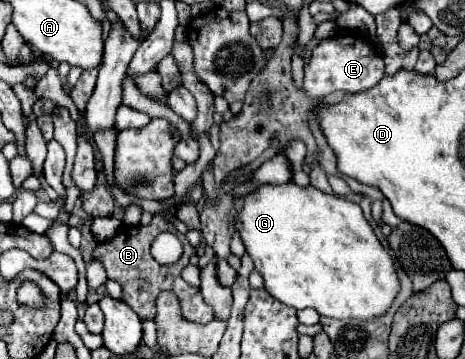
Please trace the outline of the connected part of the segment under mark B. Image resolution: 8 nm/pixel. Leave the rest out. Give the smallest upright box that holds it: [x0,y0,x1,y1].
[93,214,213,322]

